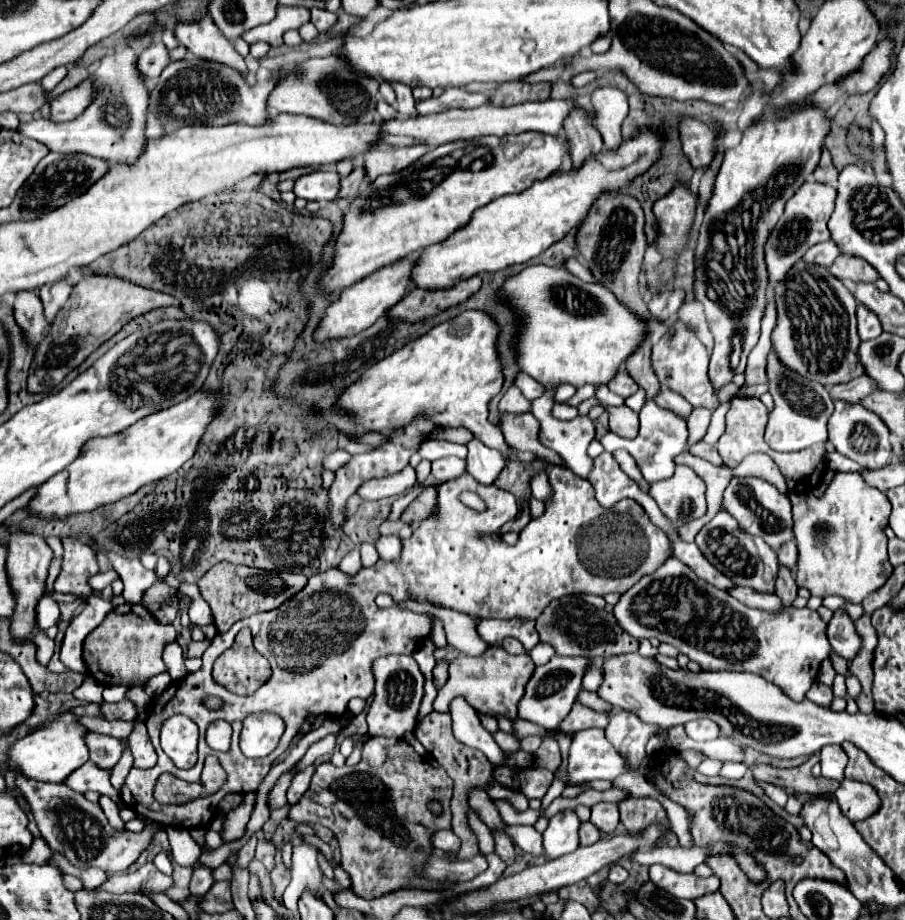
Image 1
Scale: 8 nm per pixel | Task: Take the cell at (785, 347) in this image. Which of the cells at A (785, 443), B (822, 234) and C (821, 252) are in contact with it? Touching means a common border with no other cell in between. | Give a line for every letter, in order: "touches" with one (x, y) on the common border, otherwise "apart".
A: touches (797, 371)
B: touches (788, 271)
C: touches (815, 264)

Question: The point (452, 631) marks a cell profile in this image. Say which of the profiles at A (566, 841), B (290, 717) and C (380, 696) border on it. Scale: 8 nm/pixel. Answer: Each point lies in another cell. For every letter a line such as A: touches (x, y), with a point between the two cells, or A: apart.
A: apart
B: touches (464, 612)
C: apart

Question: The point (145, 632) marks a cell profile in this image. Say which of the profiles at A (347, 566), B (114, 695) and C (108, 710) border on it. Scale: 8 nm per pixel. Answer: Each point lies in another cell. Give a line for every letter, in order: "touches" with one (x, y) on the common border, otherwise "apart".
A: apart
B: touches (119, 684)
C: touches (133, 704)

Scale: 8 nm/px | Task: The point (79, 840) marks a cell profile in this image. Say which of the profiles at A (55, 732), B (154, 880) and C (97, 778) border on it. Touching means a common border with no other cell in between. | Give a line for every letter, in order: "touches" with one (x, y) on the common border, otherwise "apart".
A: touches (38, 780)
B: touches (116, 873)
C: touches (71, 788)

